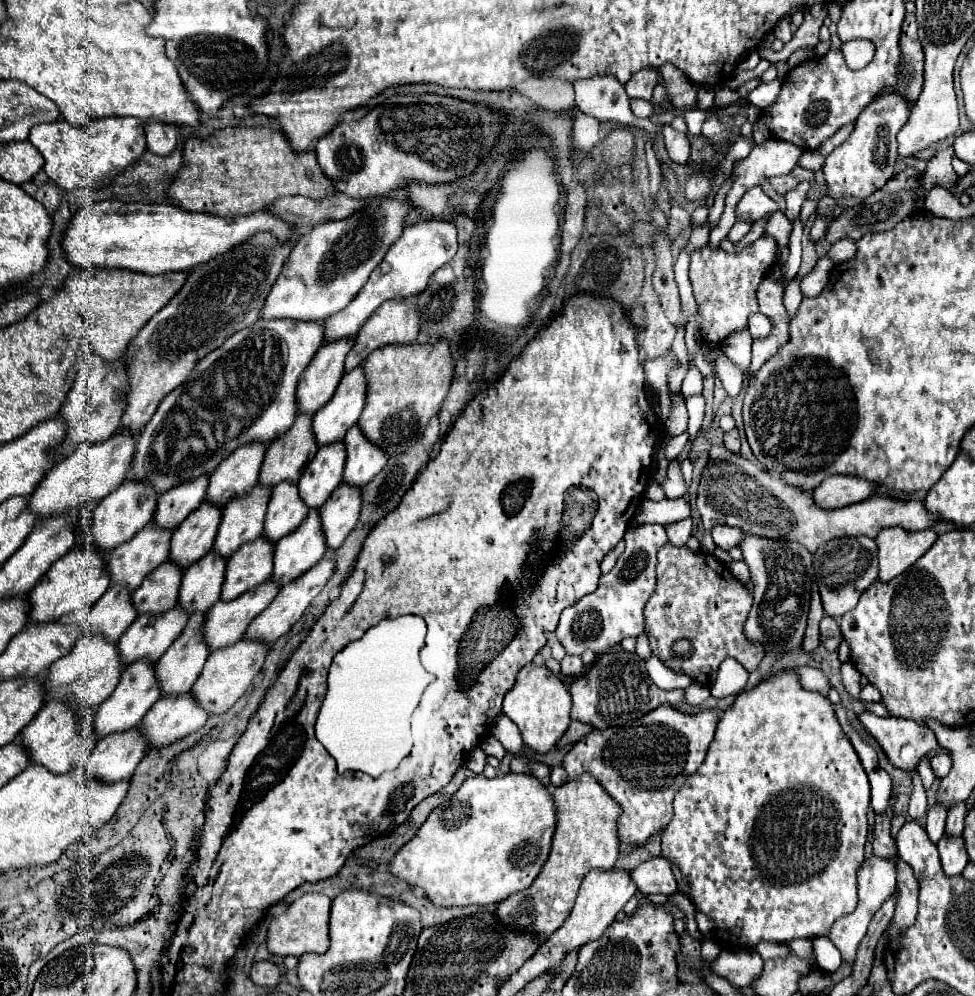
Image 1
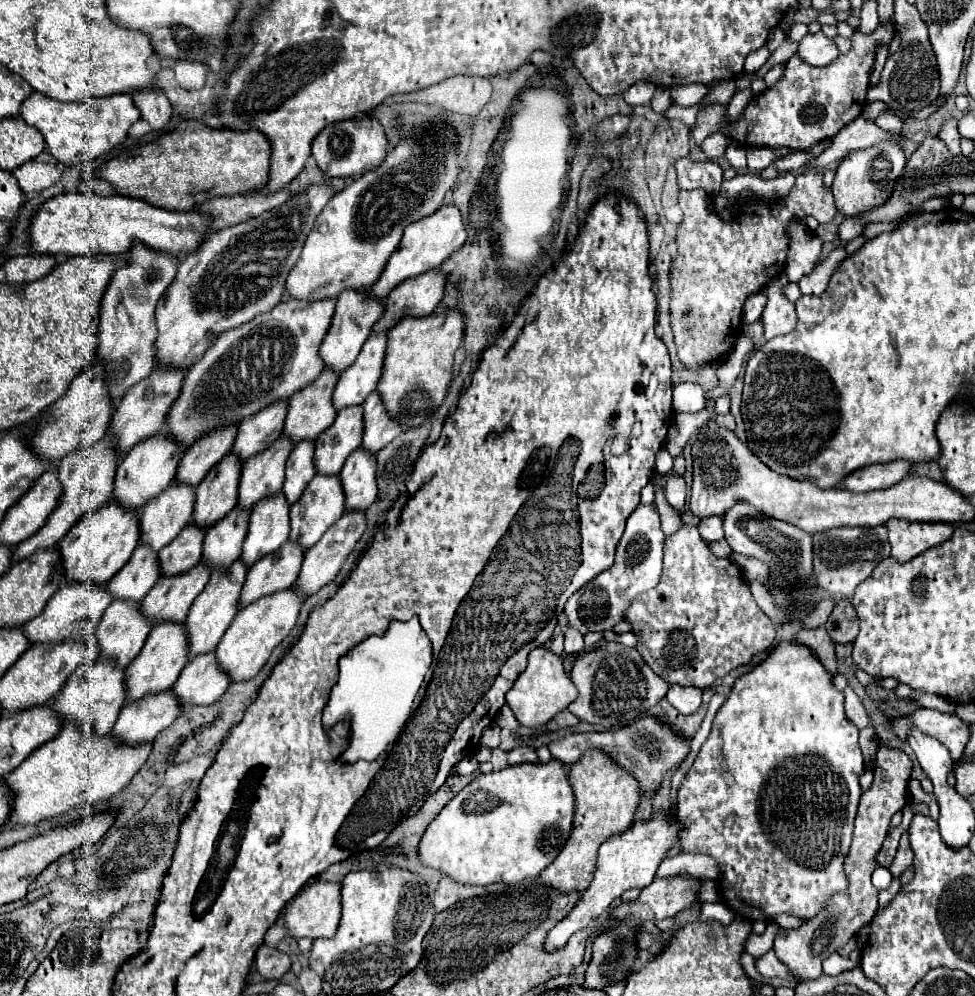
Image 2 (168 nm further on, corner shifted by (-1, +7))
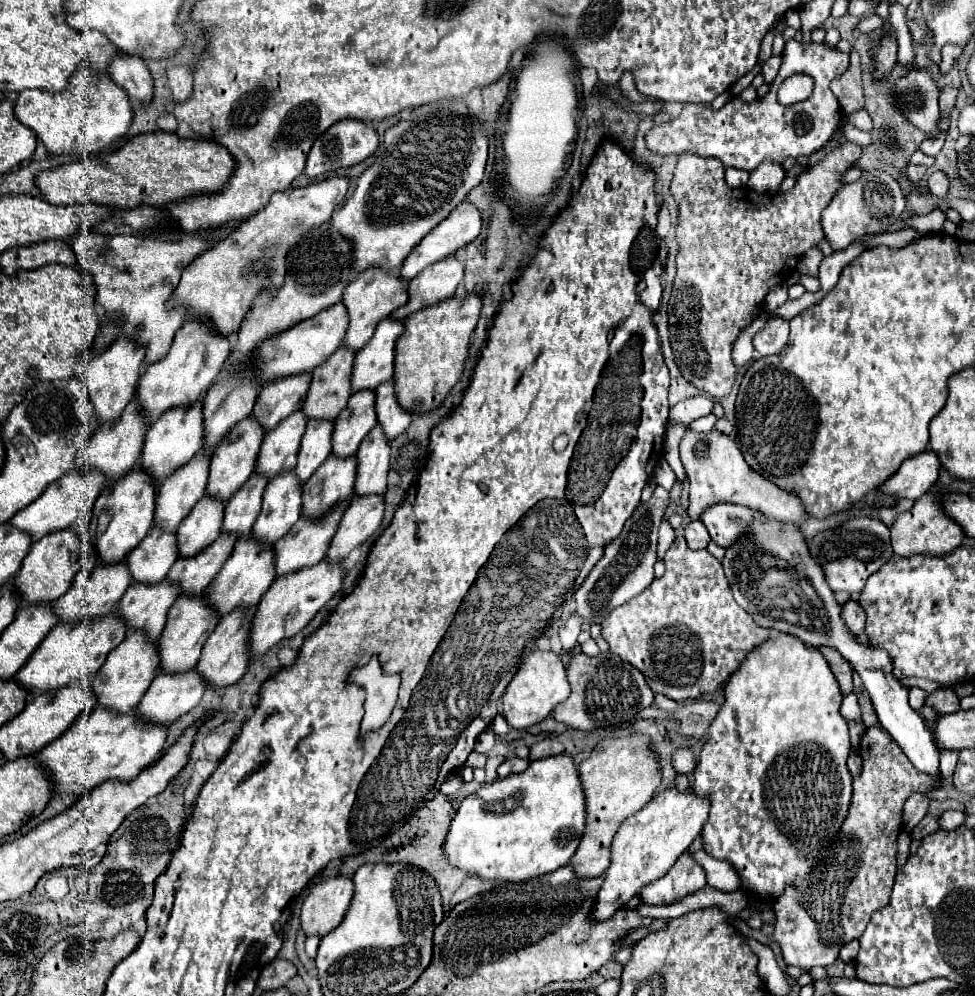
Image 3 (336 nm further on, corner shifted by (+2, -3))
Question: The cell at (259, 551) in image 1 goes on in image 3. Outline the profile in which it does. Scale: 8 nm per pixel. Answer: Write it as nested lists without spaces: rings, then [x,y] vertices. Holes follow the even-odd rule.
[[[295,472],[277,476],[263,492],[263,508],[253,524],[253,538],[263,546],[273,546],[299,520],[301,486]]]

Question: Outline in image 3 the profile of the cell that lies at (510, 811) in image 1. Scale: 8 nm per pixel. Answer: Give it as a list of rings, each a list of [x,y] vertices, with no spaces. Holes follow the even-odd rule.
[[[561,754],[535,760],[525,772],[495,780],[491,784],[483,784],[479,788],[479,796],[467,796],[451,820],[441,850],[449,866],[463,870],[471,876],[479,876],[481,880],[523,882],[565,866],[577,850],[577,844],[583,836],[583,828],[585,800],[581,792],[581,782],[577,778],[577,766],[567,754]]]

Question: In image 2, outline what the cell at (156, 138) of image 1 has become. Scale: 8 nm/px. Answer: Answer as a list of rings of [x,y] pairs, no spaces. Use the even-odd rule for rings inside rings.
[[[144,90],[144,94],[134,94],[134,104],[142,112],[142,118],[154,128],[160,130],[170,122],[172,106],[160,90]]]

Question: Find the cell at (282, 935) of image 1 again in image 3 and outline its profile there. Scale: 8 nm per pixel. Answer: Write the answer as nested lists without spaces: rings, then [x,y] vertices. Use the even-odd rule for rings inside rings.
[[[327,878],[311,888],[301,906],[301,930],[305,936],[323,938],[337,928],[353,896],[351,878]]]

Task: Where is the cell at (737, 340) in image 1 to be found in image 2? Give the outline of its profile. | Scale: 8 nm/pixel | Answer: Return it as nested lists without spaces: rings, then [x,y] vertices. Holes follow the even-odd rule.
[[[762,318],[756,320],[754,324],[744,324],[744,326],[742,326],[742,332],[744,332],[748,338],[752,338],[752,340],[756,342],[756,346],[762,344],[762,338],[764,338],[764,336],[762,336],[762,330],[764,330],[764,328],[762,328]]]

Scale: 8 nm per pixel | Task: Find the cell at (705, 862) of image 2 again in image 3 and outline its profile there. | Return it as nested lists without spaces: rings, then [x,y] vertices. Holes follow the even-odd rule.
[[[699,844],[699,852],[693,852],[693,860],[699,862],[703,866],[703,870],[707,872],[707,884],[715,890],[721,892],[731,892],[737,890],[737,872],[733,872],[733,866],[729,862],[723,860],[713,860],[711,856],[705,854],[705,850]]]

